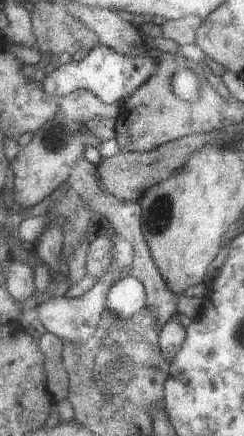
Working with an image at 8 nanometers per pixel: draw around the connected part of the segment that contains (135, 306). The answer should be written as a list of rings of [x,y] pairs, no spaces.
[[[128,273],[111,289],[109,307],[123,320],[131,319],[148,304],[148,292],[142,280]]]

